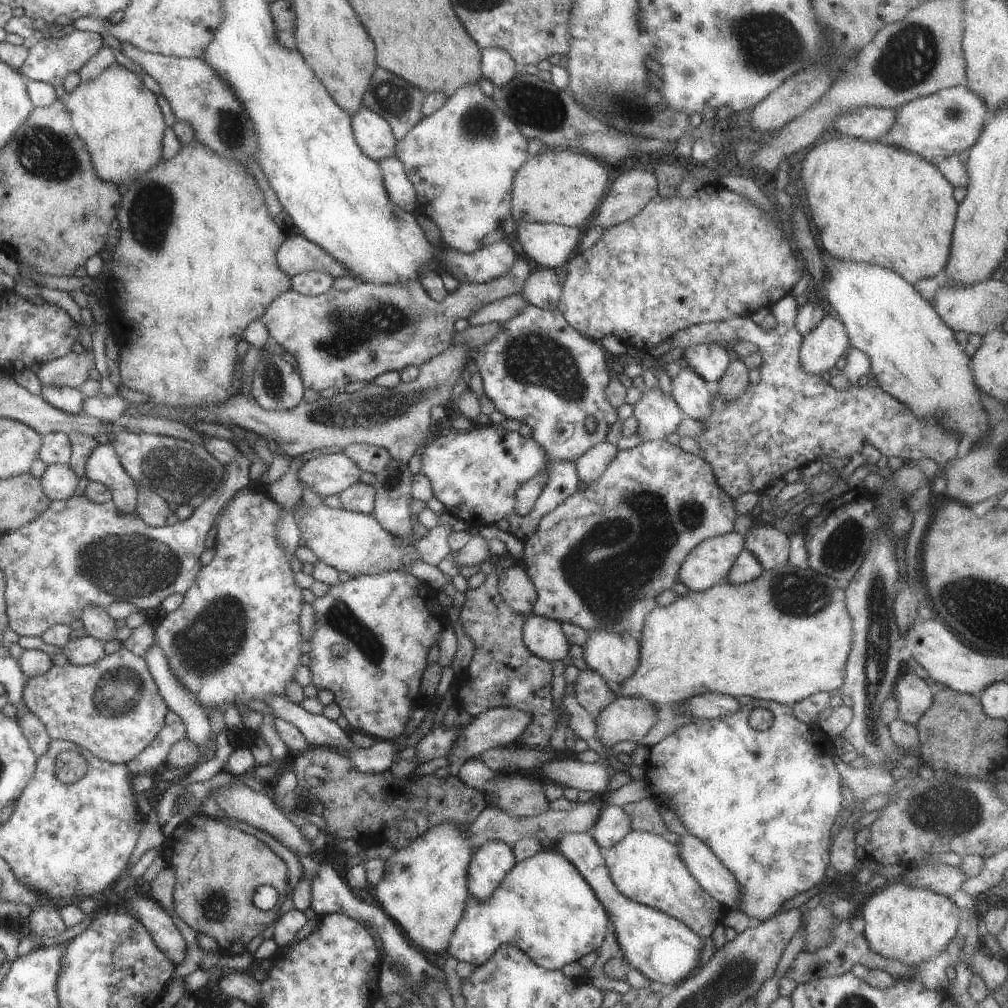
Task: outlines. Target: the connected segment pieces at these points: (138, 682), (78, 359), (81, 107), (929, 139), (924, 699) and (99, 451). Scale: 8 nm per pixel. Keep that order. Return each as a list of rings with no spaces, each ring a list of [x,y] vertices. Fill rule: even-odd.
[[[119,647],[93,664],[52,664],[42,675],[28,679],[22,686],[24,705],[42,722],[50,739],[72,742],[99,760],[124,765],[137,756],[161,730],[168,711],[151,678],[142,656]]]
[[[71,351],[62,357],[43,363],[36,377],[43,387],[69,387],[78,386],[87,379],[89,368],[93,368],[92,352]]]
[[[111,63],[93,80],[79,81],[76,88],[58,99],[69,113],[73,132],[85,144],[85,150],[92,164],[92,172],[97,179],[112,183],[119,190],[125,190],[127,184],[136,181],[145,174],[146,170],[163,160],[162,136],[166,126],[155,96],[156,94],[142,85],[137,75],[121,65]]]
[[[963,84],[938,90],[930,95],[914,98],[900,106],[891,128],[880,136],[885,144],[893,144],[919,155],[929,162],[939,162],[949,155],[967,150],[980,135],[983,114],[987,110],[984,102]]]
[[[915,673],[900,674],[894,682],[891,697],[898,706],[896,718],[914,725],[917,719],[929,708],[933,698],[933,688],[927,686]]]
[[[98,444],[91,450],[85,464],[84,476],[101,483],[110,492],[111,500],[120,513],[133,513],[136,505],[137,484],[127,476],[113,447]]]

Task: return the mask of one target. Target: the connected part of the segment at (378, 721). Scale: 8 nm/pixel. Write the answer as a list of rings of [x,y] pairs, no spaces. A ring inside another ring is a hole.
[[[385,571],[374,575],[359,575],[355,577],[349,577],[346,582],[337,582],[329,587],[327,592],[324,592],[320,597],[316,597],[313,601],[312,608],[314,614],[314,626],[311,639],[305,643],[309,644],[311,650],[307,653],[309,657],[309,669],[311,675],[311,684],[317,688],[317,690],[329,690],[333,694],[332,702],[335,702],[341,711],[341,715],[345,717],[345,720],[349,723],[351,732],[360,732],[368,735],[377,741],[389,741],[397,738],[397,735],[405,728],[407,721],[409,720],[411,713],[413,712],[413,701],[417,698],[419,692],[419,683],[426,669],[427,651],[431,644],[437,643],[440,638],[440,632],[445,627],[445,615],[443,610],[437,604],[437,593],[431,588],[425,581],[412,577],[411,574],[399,571]]]

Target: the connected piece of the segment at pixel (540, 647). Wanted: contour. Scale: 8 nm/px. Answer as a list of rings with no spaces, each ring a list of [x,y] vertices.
[[[529,614],[523,623],[522,641],[532,655],[548,660],[552,664],[557,660],[564,661],[569,648],[560,623],[533,614]]]

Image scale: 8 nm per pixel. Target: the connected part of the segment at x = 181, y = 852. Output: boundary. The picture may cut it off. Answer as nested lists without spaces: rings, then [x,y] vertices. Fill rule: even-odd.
[[[192,817],[182,820],[168,837],[159,854],[164,864],[174,872],[174,887],[172,890],[172,908],[174,914],[196,933],[211,936],[225,955],[239,955],[251,938],[262,935],[269,924],[277,920],[277,911],[287,893],[287,869],[285,863],[265,843],[252,835],[243,833],[219,819],[211,817]],[[262,884],[272,886],[278,899],[272,908],[261,911],[251,901],[253,892]]]

